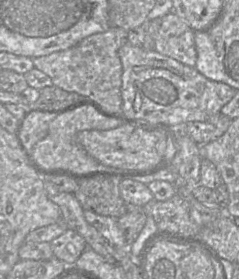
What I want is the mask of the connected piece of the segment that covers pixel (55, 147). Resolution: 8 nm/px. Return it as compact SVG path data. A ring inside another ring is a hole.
M82 105L82 106L78 106L78 107L75 107L75 108L70 108L70 109L67 109L65 111L61 111L60 113L58 113L58 115L50 122L47 136L45 138L43 138L42 140L40 140L39 142L37 142L35 144L35 146L33 147L32 151L28 150L28 152L29 152L30 158L34 162L34 164L38 167L38 169L40 169L43 172L54 171L54 170L62 170L62 171L65 171L65 172L70 173L72 175L81 175L81 174L87 174L87 173L93 173L93 172L104 173L106 171L112 171L112 170L113 171L123 170L123 169L104 166L104 165L100 164L98 161L96 161L93 157L91 157L87 153L87 151L82 147L82 145L80 145L80 143L78 141L78 133L80 131L85 131L85 130L109 130L109 129L116 128L120 125L121 125L121 123L117 119L105 117L104 115L100 114L95 108L93 108L90 105Z

